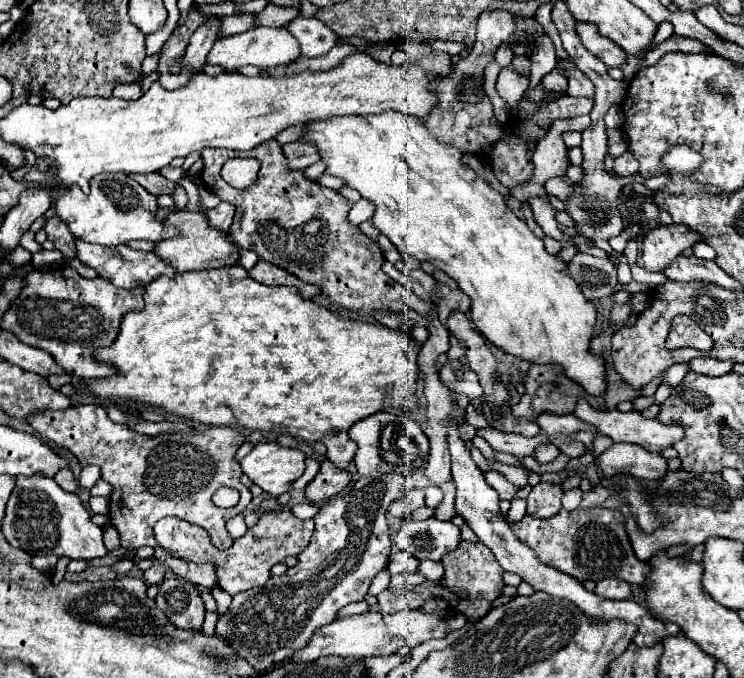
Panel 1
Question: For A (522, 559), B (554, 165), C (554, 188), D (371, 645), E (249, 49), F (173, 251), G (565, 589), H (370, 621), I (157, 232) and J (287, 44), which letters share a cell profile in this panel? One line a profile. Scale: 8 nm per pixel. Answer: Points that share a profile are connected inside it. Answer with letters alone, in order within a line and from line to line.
A G
B
C
D H
E J
F
I

